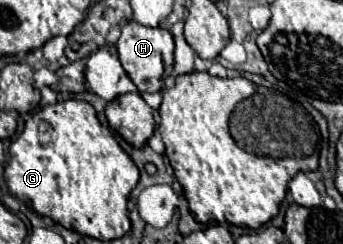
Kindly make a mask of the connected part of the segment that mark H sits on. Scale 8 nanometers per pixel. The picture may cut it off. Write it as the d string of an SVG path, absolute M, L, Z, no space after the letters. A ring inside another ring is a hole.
M127 22L121 28L119 40L117 40L117 52L119 60L127 72L127 76L133 80L137 90L143 92L157 92L163 88L163 76L171 72L174 62L175 45L173 36L169 30L163 28L147 28L137 22Z

